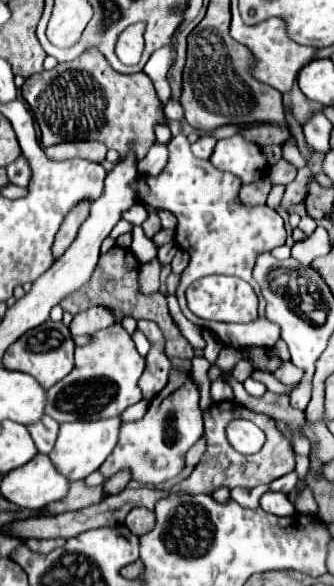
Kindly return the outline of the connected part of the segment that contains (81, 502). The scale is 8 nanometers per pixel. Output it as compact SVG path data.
M83 480L79 482L73 482L71 484L71 490L69 494L59 500L59 502L53 502L45 508L45 514L47 516L53 516L53 514L59 514L59 512L69 512L69 510L81 510L81 508L87 508L87 506L93 506L97 502L103 500L103 488L97 486L97 488L87 488L83 484Z

